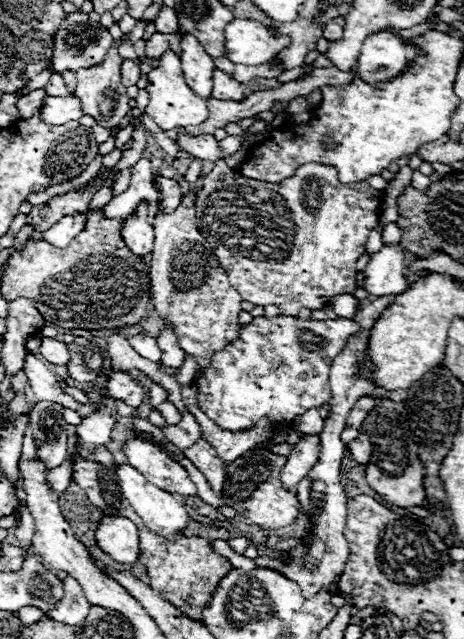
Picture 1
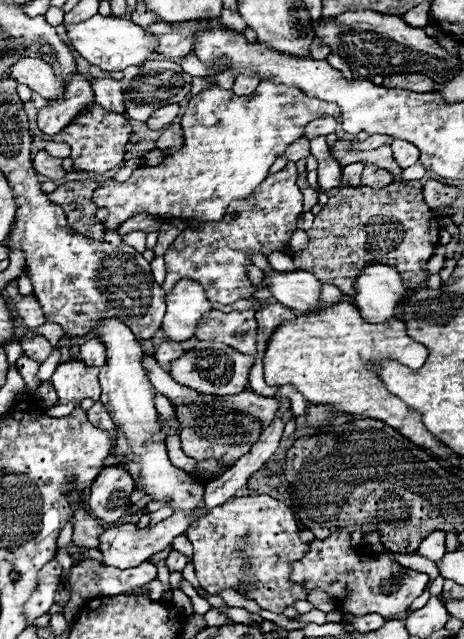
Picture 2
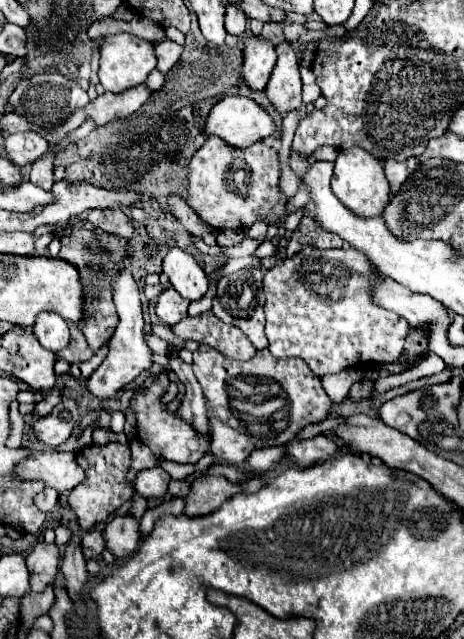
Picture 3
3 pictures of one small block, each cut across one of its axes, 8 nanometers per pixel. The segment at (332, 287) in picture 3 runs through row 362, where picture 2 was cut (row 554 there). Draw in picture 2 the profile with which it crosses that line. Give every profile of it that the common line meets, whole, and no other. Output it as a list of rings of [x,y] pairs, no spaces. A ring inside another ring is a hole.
[[[332,534],[326,540],[310,542],[308,554],[292,564],[292,582],[306,584],[308,592],[314,588],[326,590],[338,600],[338,606],[354,616],[380,614],[386,620],[404,612],[426,588],[428,576],[402,568],[396,564],[388,552],[380,556],[362,556],[350,548],[350,534]]]

